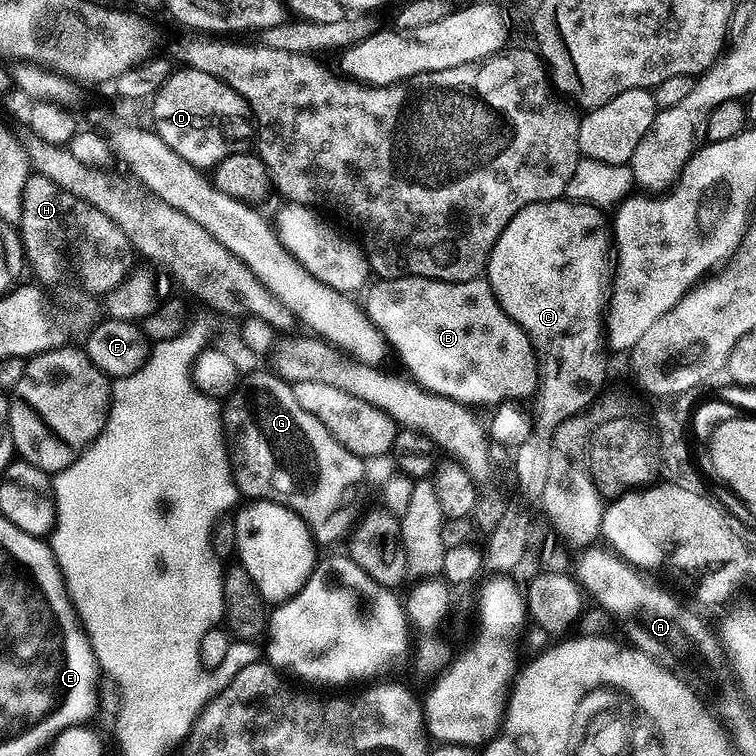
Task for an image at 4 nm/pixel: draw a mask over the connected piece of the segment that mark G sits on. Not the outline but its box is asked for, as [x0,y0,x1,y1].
[222,370,365,545]

